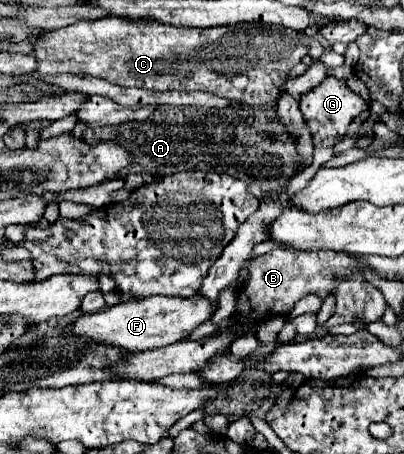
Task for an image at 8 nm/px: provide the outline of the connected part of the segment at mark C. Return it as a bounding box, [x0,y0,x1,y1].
[34,16,308,106]

